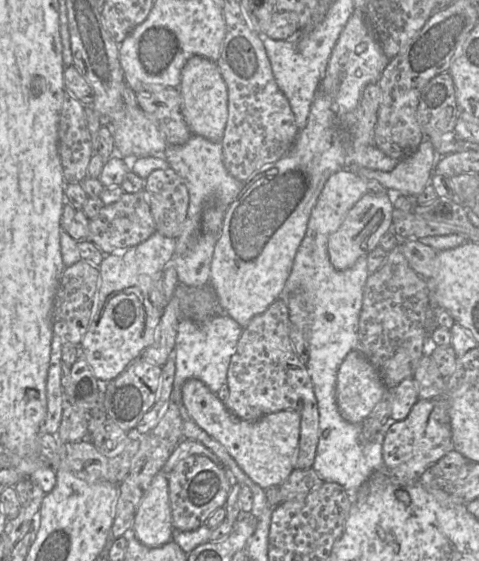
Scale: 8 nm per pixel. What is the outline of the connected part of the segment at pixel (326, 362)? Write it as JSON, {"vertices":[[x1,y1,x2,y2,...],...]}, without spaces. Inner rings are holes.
{"vertices":[[342,168,332,174,326,181,317,203,309,217,306,234,296,253,291,273,286,281,284,290,278,300,286,300,295,291,304,291,312,304,312,324,309,337,309,357,306,363,307,371,313,383,314,394,319,410,319,440,312,469,326,482,335,482,354,498,361,486,371,475,384,470,382,459,382,444,385,434,378,432,373,439,366,441,362,436,362,424,346,421,337,407,336,387,340,365,351,351,357,348,359,317,363,303,365,283,369,276,366,257,359,257,355,264,346,270,340,271,333,267,327,253,327,241,343,223,351,208,368,193,366,180,348,168]]}

